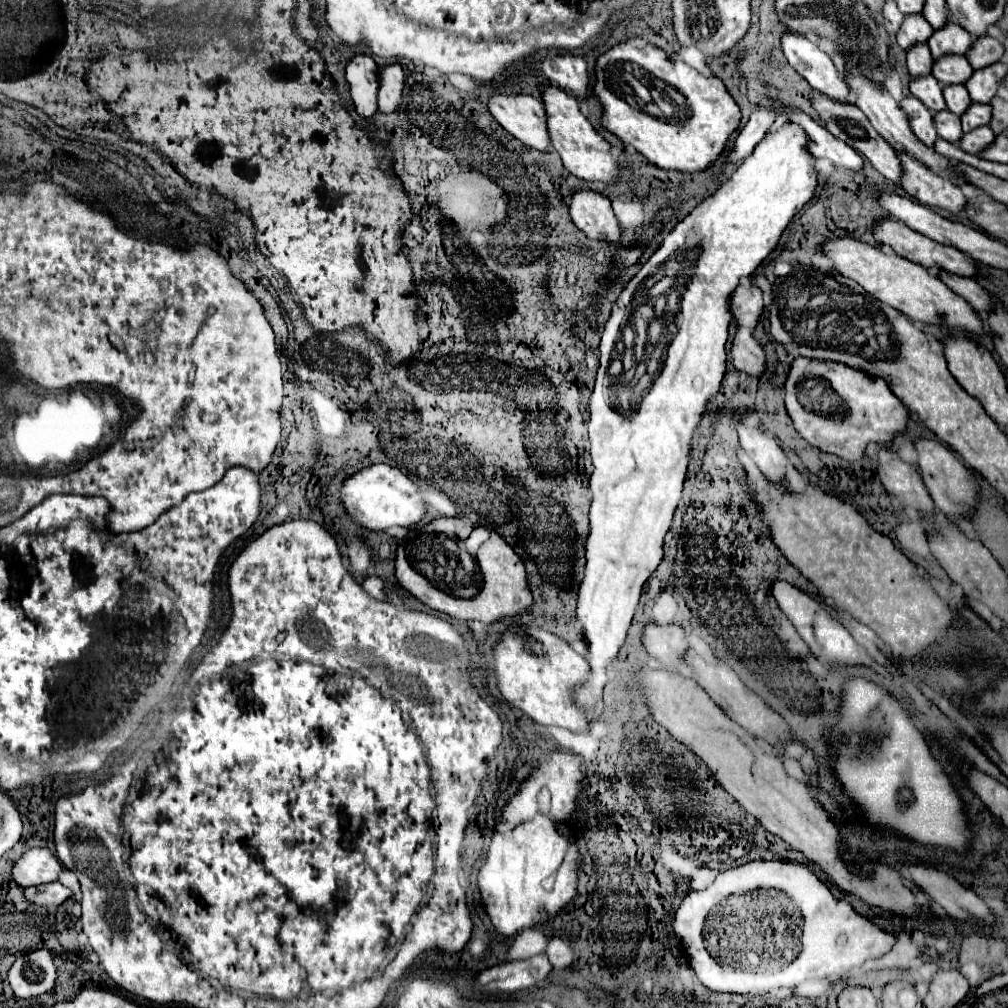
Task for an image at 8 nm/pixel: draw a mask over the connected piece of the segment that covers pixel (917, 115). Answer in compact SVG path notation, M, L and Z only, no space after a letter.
M915 97L903 99L899 107L907 113L907 119L909 119L909 125L915 137L919 137L919 141L923 141L927 147L933 147L937 139L937 131L933 125L933 113Z

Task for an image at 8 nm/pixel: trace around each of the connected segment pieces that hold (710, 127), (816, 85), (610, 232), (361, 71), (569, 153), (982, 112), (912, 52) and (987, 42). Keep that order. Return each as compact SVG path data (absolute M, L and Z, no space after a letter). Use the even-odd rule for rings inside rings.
M629 39L629 41L617 43L615 47L605 51L603 55L599 55L599 59L595 63L595 83L593 83L591 91L601 103L603 129L607 129L615 137L619 137L623 143L633 145L641 155L645 155L653 165L657 165L661 169L679 169L685 173L703 171L719 157L729 135L737 129L737 125L741 121L739 107L733 101L733 97L727 93L721 79L717 79L713 75L705 77L697 69L685 65L683 61L673 61L663 49L651 45L645 39ZM625 65L645 67L645 71L649 71L653 77L659 77L673 87L679 87L679 91L685 95L685 99L689 99L691 117L685 121L691 121L691 125L675 125L675 123L655 119L655 117L631 107L623 99L619 99L609 89L609 83L615 81L609 77L623 75L623 69L617 69L617 67L625 67Z
M791 31L783 33L781 49L789 65L801 77L805 77L813 89L819 89L837 101L847 101L849 87L843 79L839 79L833 59L805 35L797 35Z
M577 189L569 199L569 213L573 223L589 237L617 243L621 237L619 221L605 195L591 189Z
M355 55L345 67L357 113L371 117L377 111L377 63L369 55Z
M541 83L537 85L537 91L543 99L545 119L547 119L547 131L551 145L561 155L561 161L567 171L571 171L575 177L585 181L603 181L605 185L611 185L617 177L617 161L609 153L609 143L591 127L587 117L579 111L577 99L567 97L563 89L559 89L553 83Z
M971 103L969 109L961 115L961 125L963 125L965 133L975 127L987 125L989 121L991 121L991 107L983 105L983 103Z
M919 43L919 45L913 45L911 49L907 49L907 67L913 77L929 73L931 61L933 61L933 57L931 57L931 51L927 49L925 43Z
M983 35L983 37L975 39L975 43L969 47L965 57L973 69L981 69L981 67L991 65L1003 57L1003 45L997 39Z

